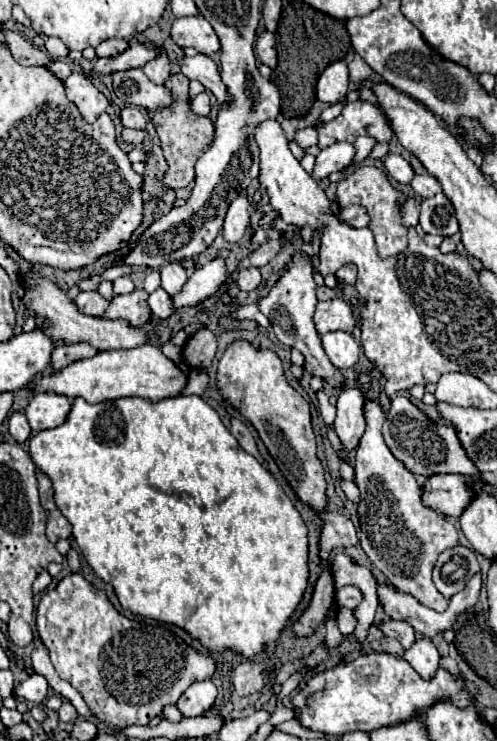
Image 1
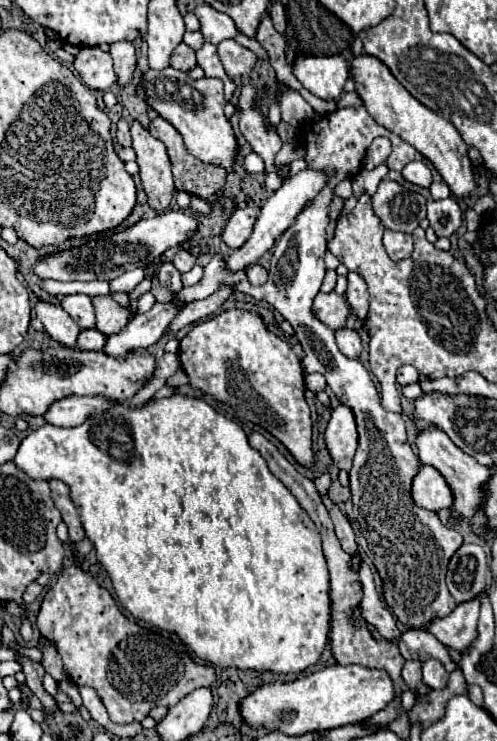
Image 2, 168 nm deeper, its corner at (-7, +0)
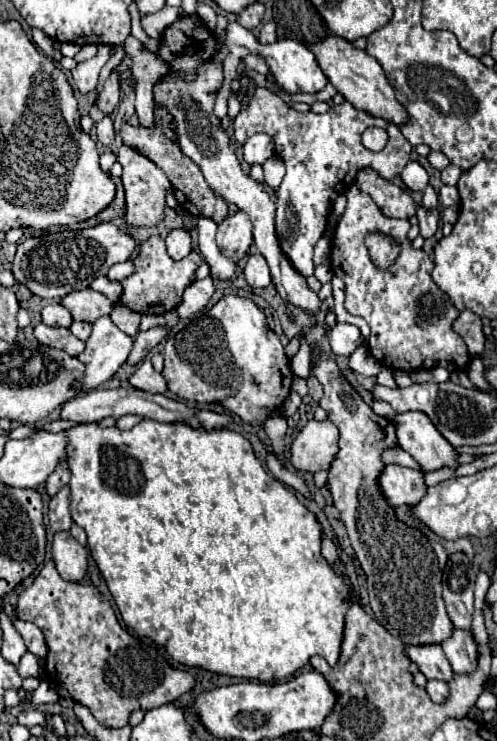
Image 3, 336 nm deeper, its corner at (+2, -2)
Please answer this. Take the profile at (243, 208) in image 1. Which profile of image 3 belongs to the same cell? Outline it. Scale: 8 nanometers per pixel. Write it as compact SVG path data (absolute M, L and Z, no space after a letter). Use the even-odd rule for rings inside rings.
M236 212L234 216L228 216L220 226L222 228L217 228L216 233L216 244L220 252L232 262L242 260L254 242L250 218L244 212Z

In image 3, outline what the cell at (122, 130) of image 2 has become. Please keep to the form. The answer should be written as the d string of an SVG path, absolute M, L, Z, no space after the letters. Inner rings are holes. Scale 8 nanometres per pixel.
M104 116L98 124L96 124L96 134L98 134L98 140L102 144L112 144L114 142L114 126L112 126L112 120L108 116Z

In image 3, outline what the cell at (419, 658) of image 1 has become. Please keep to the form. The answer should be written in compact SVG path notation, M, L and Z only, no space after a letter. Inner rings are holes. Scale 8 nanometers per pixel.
M430 680L428 686L426 686L426 692L432 698L432 702L436 702L436 704L444 704L448 694L450 694L448 684L446 682L438 682L438 680Z

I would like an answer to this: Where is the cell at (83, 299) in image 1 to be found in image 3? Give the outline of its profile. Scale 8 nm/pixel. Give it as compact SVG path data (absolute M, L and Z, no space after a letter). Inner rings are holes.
M54 302L54 304L44 306L44 310L42 310L42 322L44 322L46 326L62 326L62 328L70 328L72 314L70 314L60 302Z

